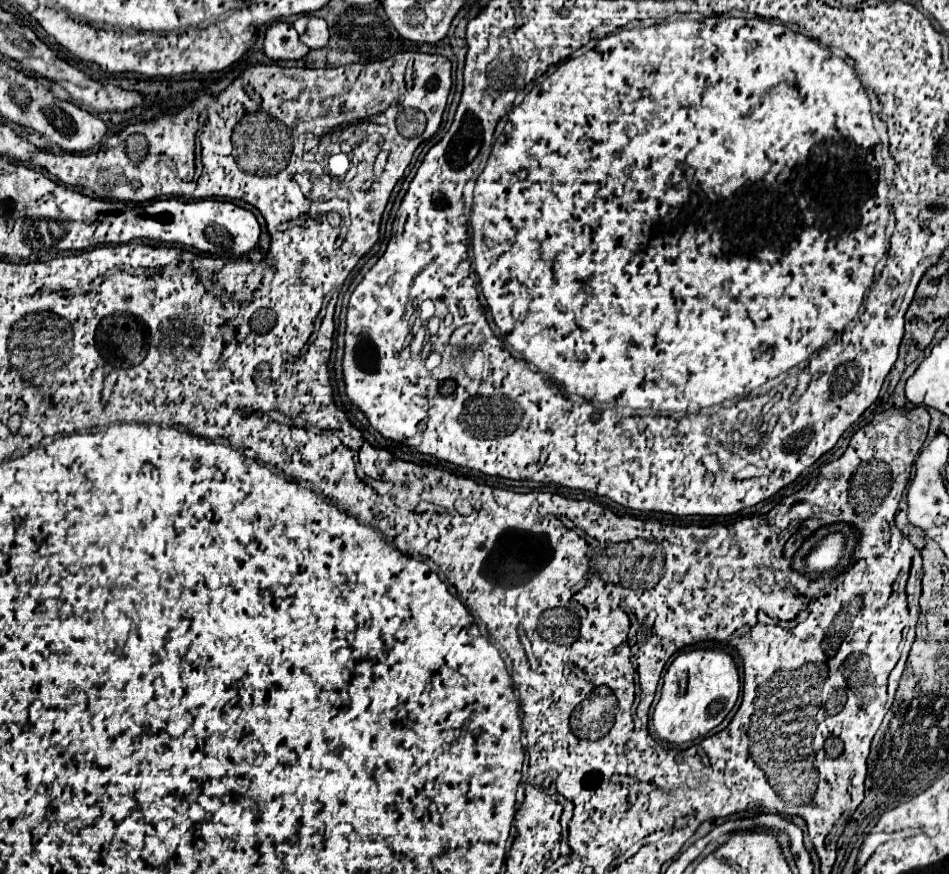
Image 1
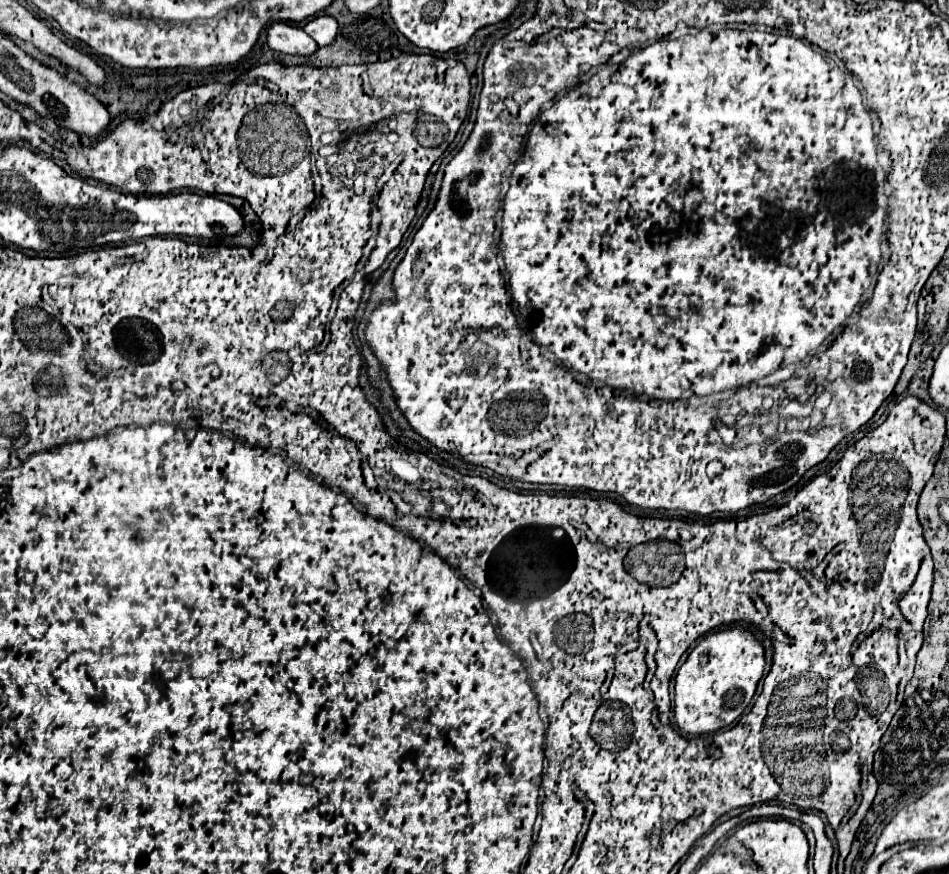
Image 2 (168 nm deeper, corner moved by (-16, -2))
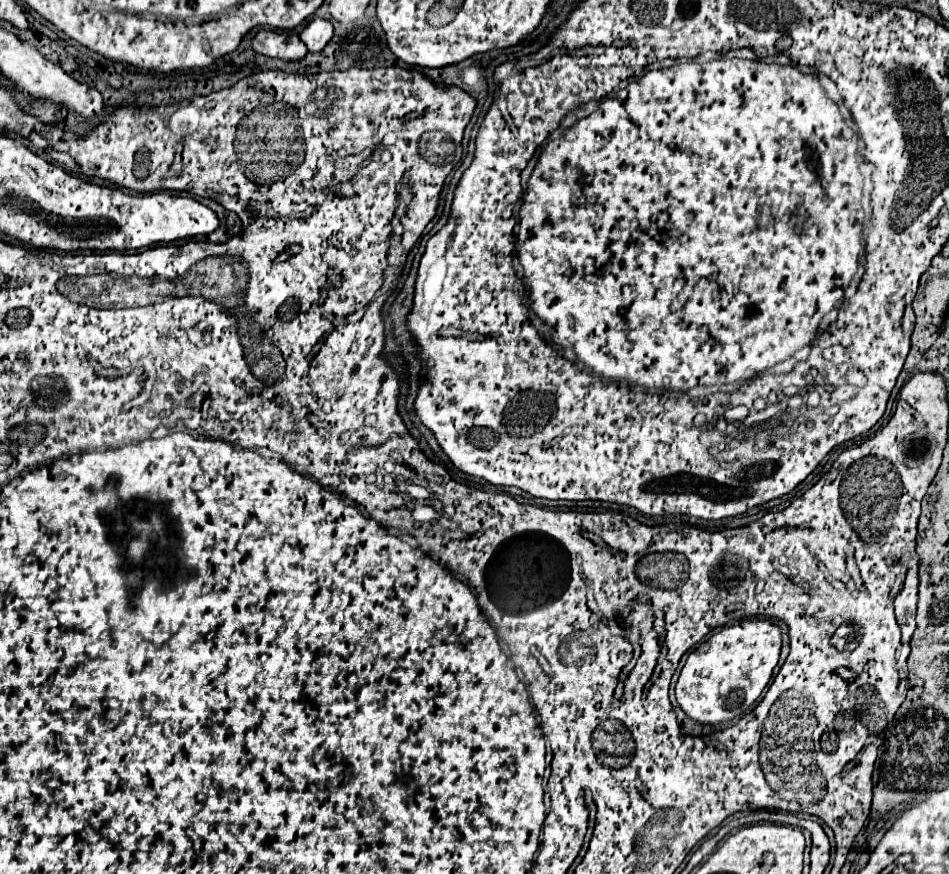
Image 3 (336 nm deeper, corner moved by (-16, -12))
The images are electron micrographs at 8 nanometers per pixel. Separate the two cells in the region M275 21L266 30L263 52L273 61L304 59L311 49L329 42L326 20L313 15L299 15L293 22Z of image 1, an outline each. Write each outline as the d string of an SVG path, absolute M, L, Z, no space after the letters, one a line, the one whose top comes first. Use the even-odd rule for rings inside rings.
M299 15L293 22L301 42L311 49L320 49L329 42L329 31L326 20L313 15Z
M275 21L265 32L263 52L273 61L304 59L311 48L301 42L290 22Z

